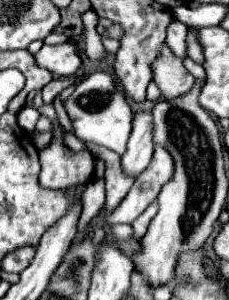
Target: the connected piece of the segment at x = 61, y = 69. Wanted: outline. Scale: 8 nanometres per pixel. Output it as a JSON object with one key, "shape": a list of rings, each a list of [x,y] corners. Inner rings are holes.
{"shape":[[[64,42],[64,44],[56,44],[56,46],[42,46],[38,54],[34,54],[38,66],[58,74],[58,76],[72,76],[82,60],[76,52],[76,46],[70,44],[70,42]]]}

